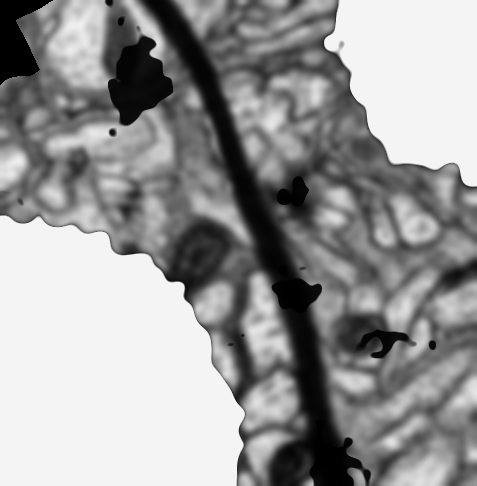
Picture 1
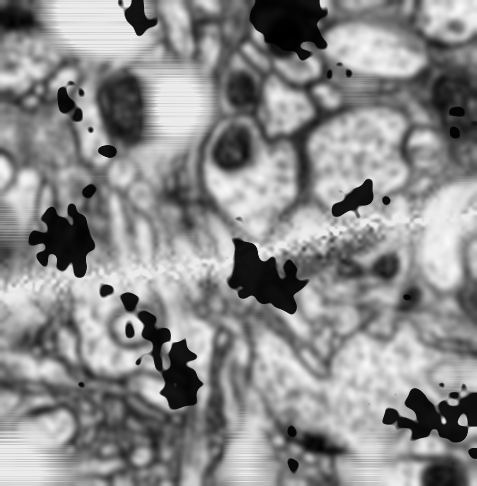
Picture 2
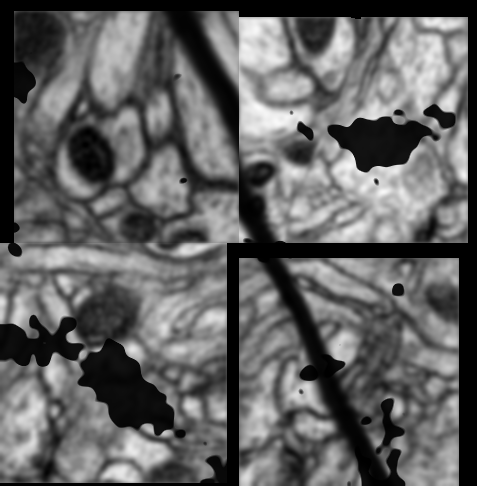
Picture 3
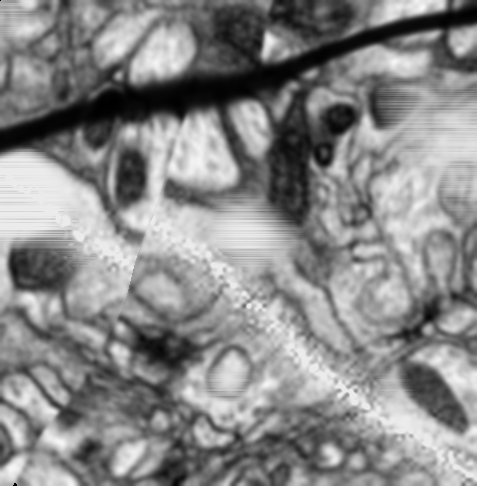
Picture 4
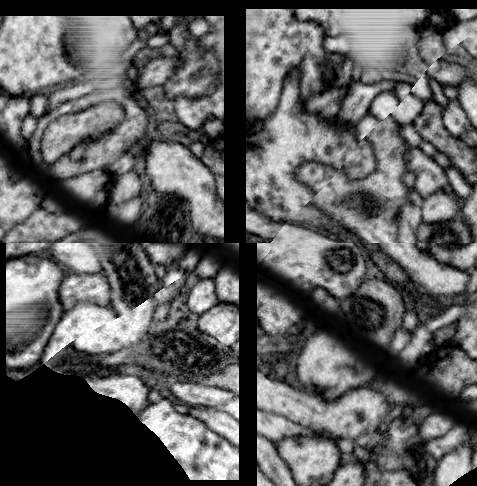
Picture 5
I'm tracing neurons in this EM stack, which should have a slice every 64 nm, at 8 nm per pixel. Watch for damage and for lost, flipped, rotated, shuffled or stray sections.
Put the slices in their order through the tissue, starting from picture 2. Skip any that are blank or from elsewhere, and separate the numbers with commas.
2, 3, 4, 1, 5

